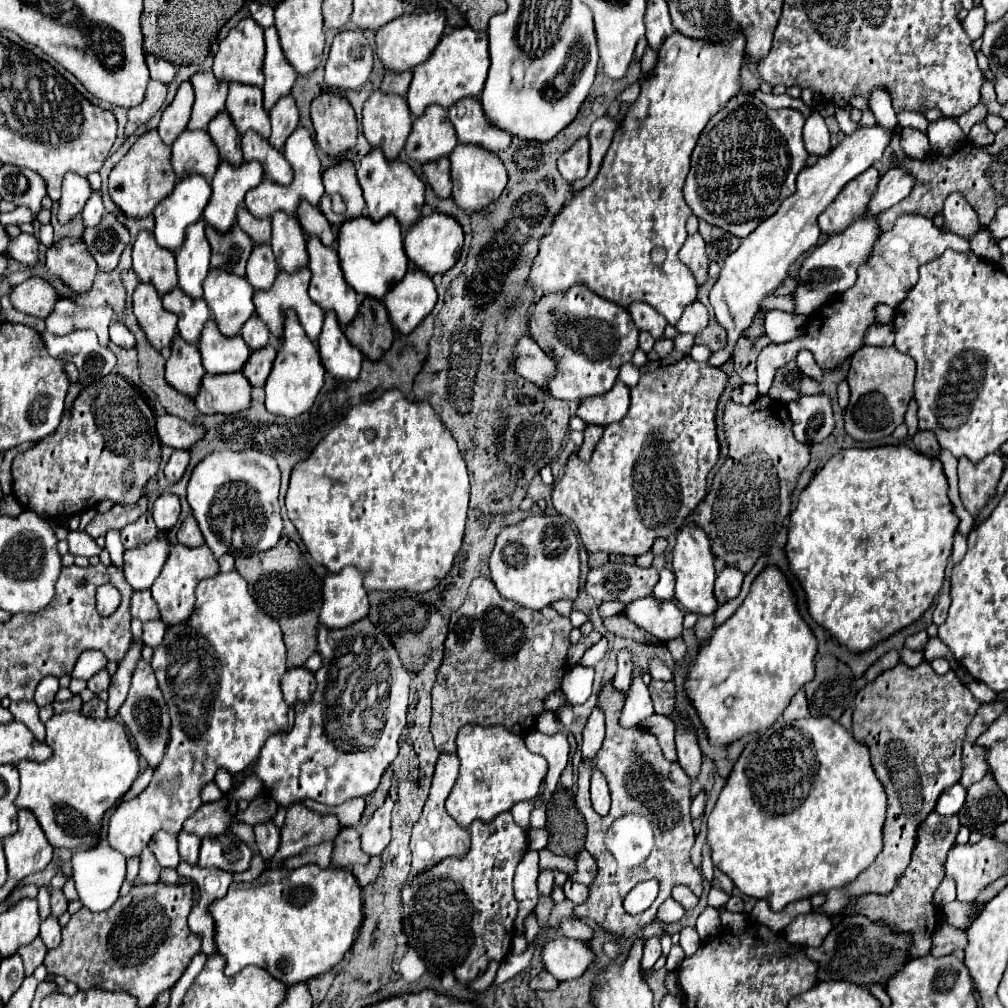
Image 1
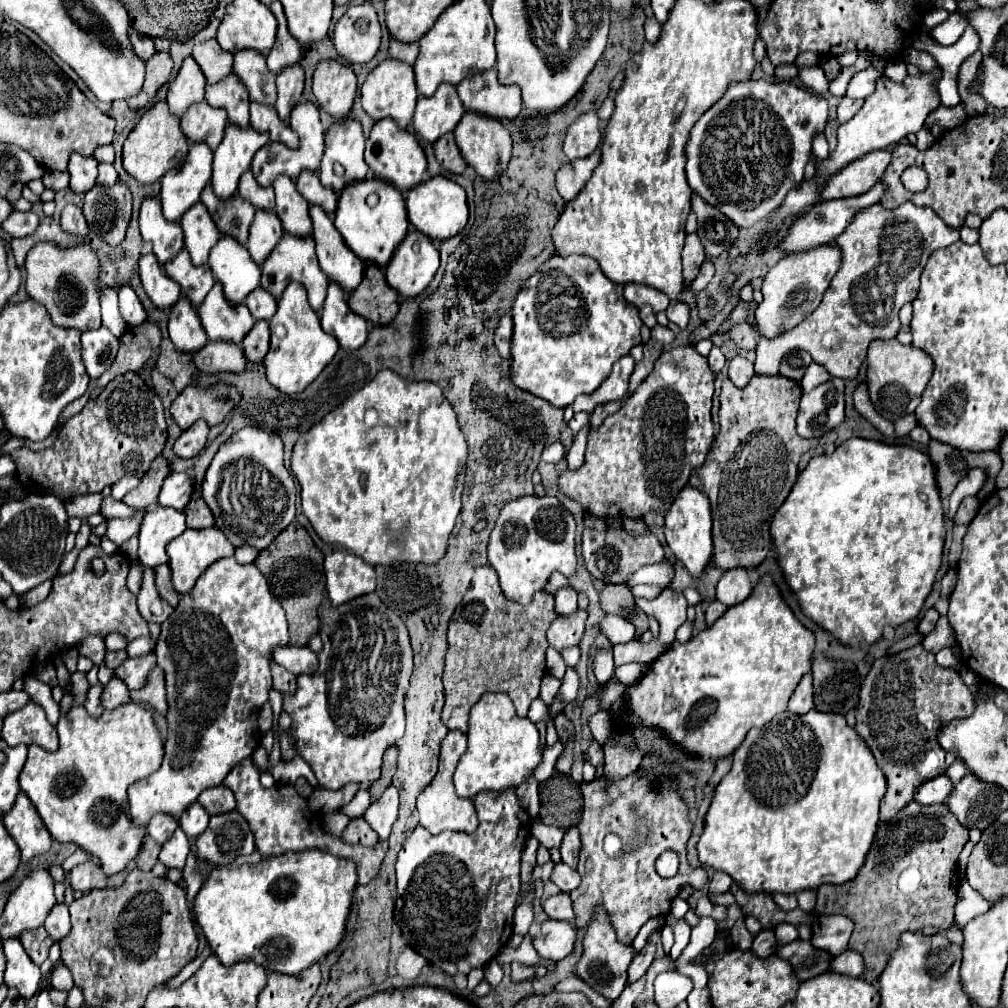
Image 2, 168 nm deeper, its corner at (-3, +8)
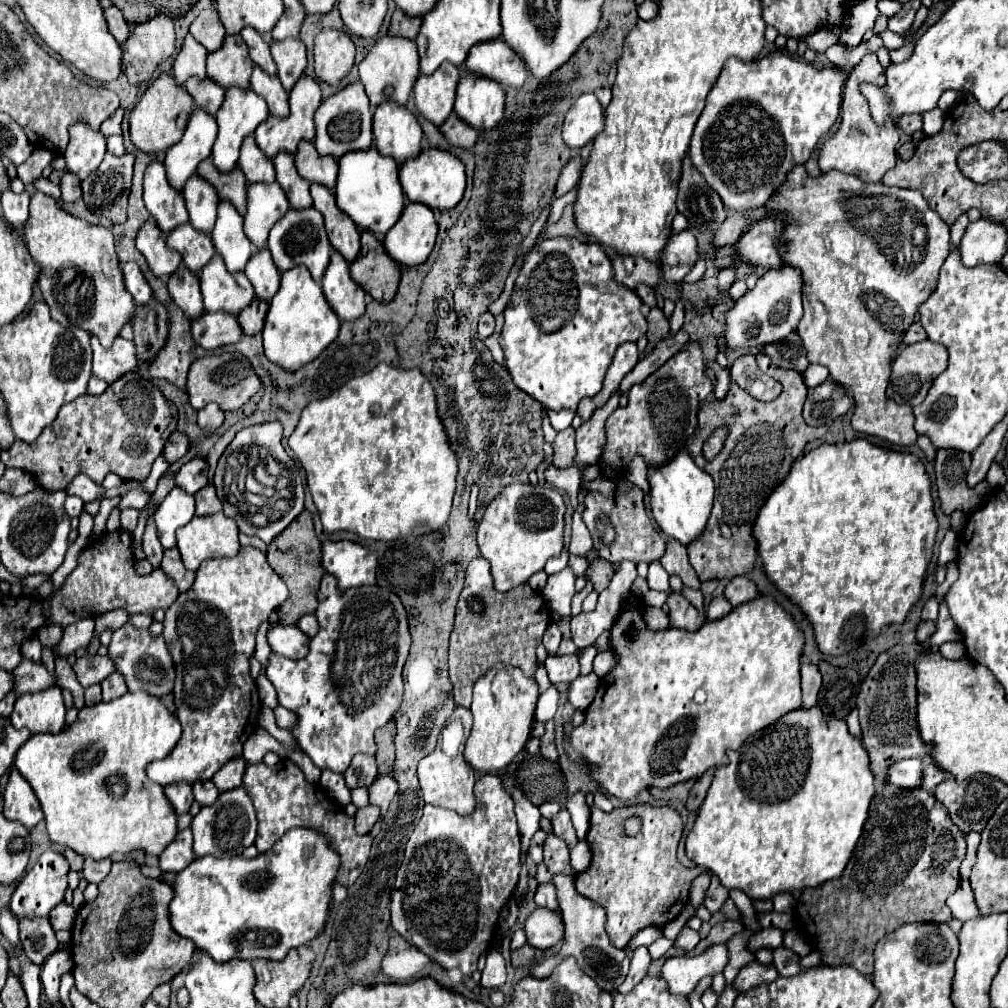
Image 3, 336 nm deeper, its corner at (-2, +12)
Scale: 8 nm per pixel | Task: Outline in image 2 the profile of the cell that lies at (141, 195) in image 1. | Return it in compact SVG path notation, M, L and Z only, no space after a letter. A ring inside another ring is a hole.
M157 102L149 108L137 126L131 130L123 144L123 168L129 176L133 176L141 186L153 184L163 178L169 170L179 168L189 152L189 142L179 132L179 120L169 114L167 102Z

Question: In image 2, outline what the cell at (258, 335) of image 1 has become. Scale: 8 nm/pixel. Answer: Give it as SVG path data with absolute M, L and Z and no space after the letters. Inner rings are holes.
M257 288L251 292L251 296L247 296L245 306L251 310L255 320L271 320L277 308L277 300L269 292L263 292L263 288Z

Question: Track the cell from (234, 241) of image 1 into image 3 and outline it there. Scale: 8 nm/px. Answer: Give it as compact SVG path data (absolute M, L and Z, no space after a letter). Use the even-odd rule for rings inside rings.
M206 158L206 160L202 160L202 164L198 164L198 174L216 186L218 198L228 200L230 204L234 204L240 214L246 212L246 176L244 176L244 172L242 172L238 166L236 166L232 172L220 172L220 170L212 164L212 158Z

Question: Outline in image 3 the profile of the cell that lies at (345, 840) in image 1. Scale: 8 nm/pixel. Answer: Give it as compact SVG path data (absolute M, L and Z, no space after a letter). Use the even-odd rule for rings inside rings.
M364 806L356 812L356 832L358 834L368 834L372 830L372 826L378 822L380 818L380 808L378 806Z

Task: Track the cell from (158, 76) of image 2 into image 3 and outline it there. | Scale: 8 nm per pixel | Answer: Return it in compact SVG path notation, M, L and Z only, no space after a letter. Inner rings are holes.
M158 14L142 24L134 24L120 48L130 84L148 82L158 64L174 52L174 18Z

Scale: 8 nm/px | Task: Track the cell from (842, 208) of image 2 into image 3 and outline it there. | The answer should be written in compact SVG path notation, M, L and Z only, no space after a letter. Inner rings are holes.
M764 220L752 224L746 234L742 232L740 240L736 242L736 254L742 262L752 266L764 268L780 268L782 260L778 256L778 248L774 244L776 236L780 236L784 224L780 220Z

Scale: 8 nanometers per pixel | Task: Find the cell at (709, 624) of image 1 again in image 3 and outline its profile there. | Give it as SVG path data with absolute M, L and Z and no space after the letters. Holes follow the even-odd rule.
M720 596L720 598L714 598L714 600L710 602L706 614L708 614L708 620L720 620L720 618L724 618L730 610L732 610L730 602L728 602L724 596Z

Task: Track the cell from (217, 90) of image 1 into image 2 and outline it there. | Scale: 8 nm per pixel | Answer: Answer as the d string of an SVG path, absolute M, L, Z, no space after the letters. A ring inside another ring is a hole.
M207 40L199 46L195 46L193 58L199 64L207 84L215 84L215 82L219 82L231 74L233 54L223 52L223 48L219 48L217 40Z

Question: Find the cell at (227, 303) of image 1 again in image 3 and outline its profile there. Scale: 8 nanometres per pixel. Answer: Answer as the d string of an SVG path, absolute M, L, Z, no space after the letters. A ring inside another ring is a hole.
M226 200L218 202L218 216L212 230L212 240L216 252L224 258L230 272L244 270L246 260L250 260L250 254L254 252L254 246L242 230L240 212Z

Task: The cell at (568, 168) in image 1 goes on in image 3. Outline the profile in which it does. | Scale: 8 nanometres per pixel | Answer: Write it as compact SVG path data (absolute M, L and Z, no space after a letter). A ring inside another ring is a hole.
M582 94L566 114L562 138L570 144L572 150L582 148L586 142L598 136L604 128L604 110L598 98L590 94Z

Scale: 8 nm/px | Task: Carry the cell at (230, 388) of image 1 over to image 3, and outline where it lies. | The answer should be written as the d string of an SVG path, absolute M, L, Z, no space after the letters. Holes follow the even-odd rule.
M204 312L204 316L192 322L194 340L212 350L224 344L236 344L242 336L242 328L234 314L228 312Z

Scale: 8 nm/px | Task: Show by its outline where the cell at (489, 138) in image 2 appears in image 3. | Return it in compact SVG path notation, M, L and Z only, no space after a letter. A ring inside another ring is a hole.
M462 72L454 112L478 130L490 130L502 120L504 88L486 76Z

